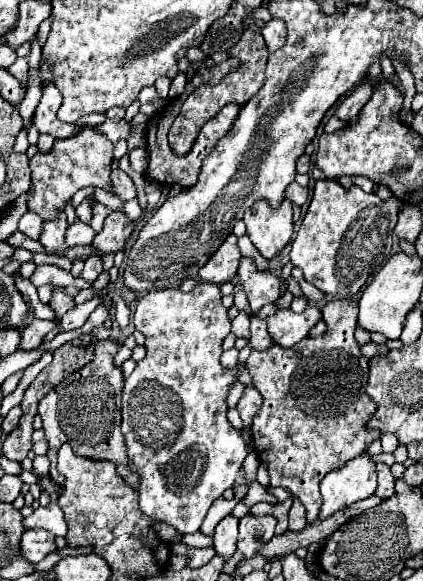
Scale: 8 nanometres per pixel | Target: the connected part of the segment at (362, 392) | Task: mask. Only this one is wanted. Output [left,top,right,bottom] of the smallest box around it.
[246,298,380,522]

